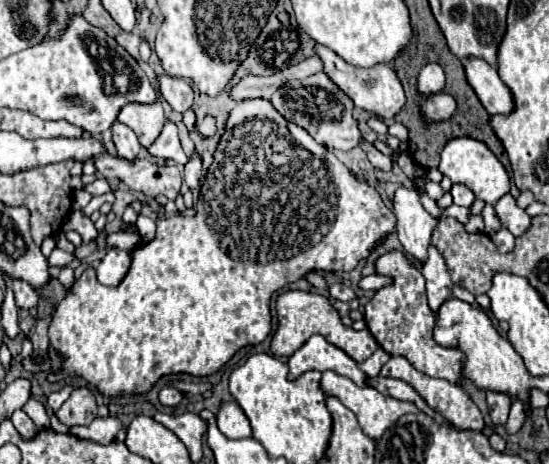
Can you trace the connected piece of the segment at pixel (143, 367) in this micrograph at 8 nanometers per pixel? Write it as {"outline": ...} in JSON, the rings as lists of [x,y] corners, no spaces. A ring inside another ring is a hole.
{"outline":[[[243,99],[239,101],[227,119],[225,133],[219,139],[219,145],[213,155],[213,163],[207,169],[205,181],[201,185],[199,199],[195,203],[195,215],[185,217],[181,213],[157,219],[157,233],[151,241],[137,245],[131,251],[131,267],[123,281],[117,287],[101,285],[95,277],[95,269],[87,267],[83,275],[71,285],[65,299],[57,305],[51,325],[49,325],[49,341],[51,347],[61,355],[61,369],[57,373],[49,373],[47,381],[57,383],[61,379],[85,379],[89,385],[93,385],[103,397],[117,397],[117,395],[141,395],[155,387],[155,383],[171,373],[187,373],[187,375],[211,375],[219,371],[233,355],[245,345],[257,345],[263,339],[267,339],[271,331],[271,311],[269,301],[271,295],[285,287],[291,281],[297,281],[305,277],[309,271],[329,271],[329,273],[341,273],[341,271],[353,271],[355,265],[365,259],[371,251],[371,247],[383,239],[393,227],[395,227],[395,215],[389,211],[377,193],[369,183],[357,179],[327,147],[317,143],[305,129],[299,125],[287,121],[269,99]]]}

